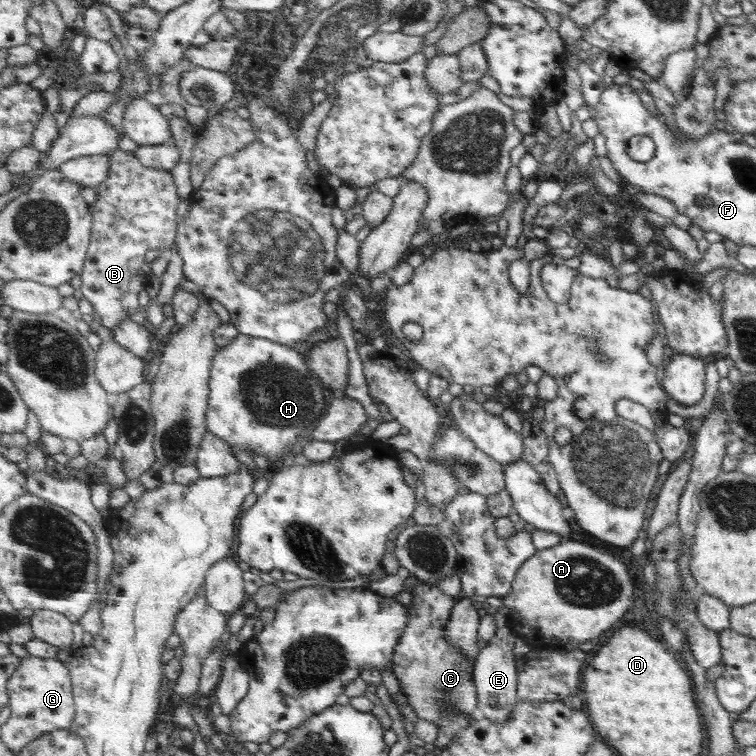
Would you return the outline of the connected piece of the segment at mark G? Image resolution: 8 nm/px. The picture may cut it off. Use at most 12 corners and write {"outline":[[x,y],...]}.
{"outline":[[30,654],[9,680],[1,737],[19,755],[71,730],[69,665]]}

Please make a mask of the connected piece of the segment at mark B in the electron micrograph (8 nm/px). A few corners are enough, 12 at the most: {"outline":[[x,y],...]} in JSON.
{"outline":[[112,151],[84,296],[113,332],[145,314],[150,250],[177,244],[171,171]]}

